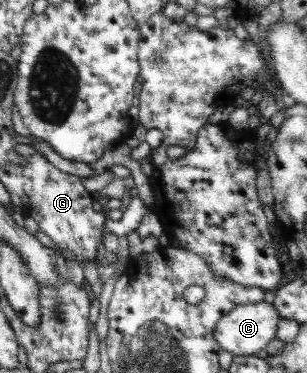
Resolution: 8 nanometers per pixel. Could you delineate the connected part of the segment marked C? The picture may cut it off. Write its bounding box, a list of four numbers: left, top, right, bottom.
[215,299,281,356]

